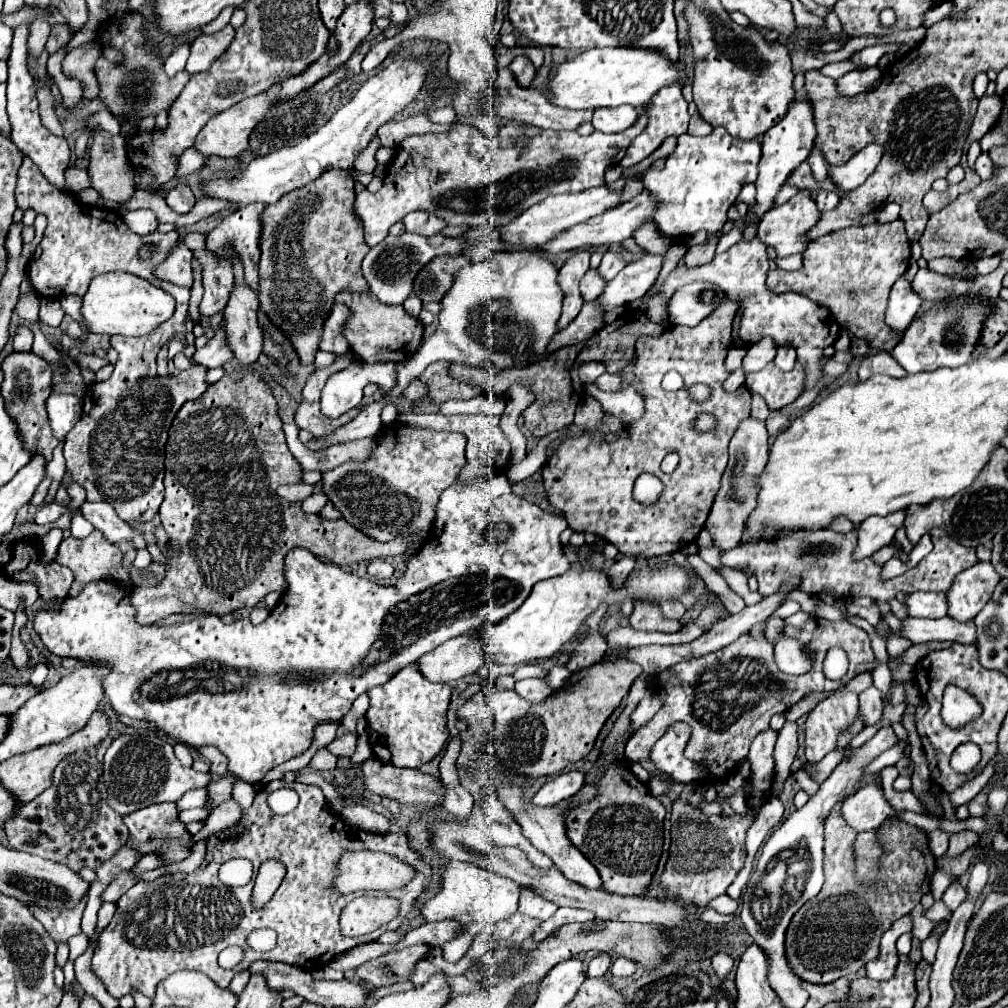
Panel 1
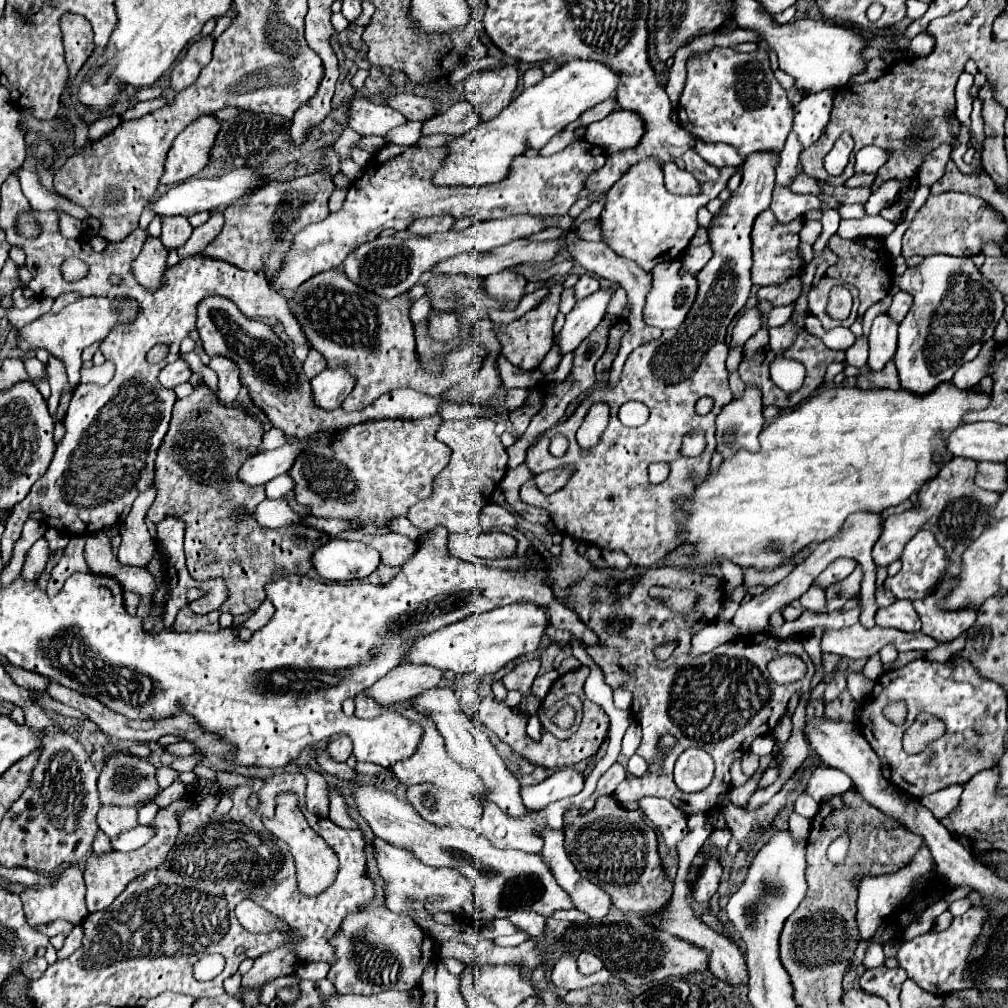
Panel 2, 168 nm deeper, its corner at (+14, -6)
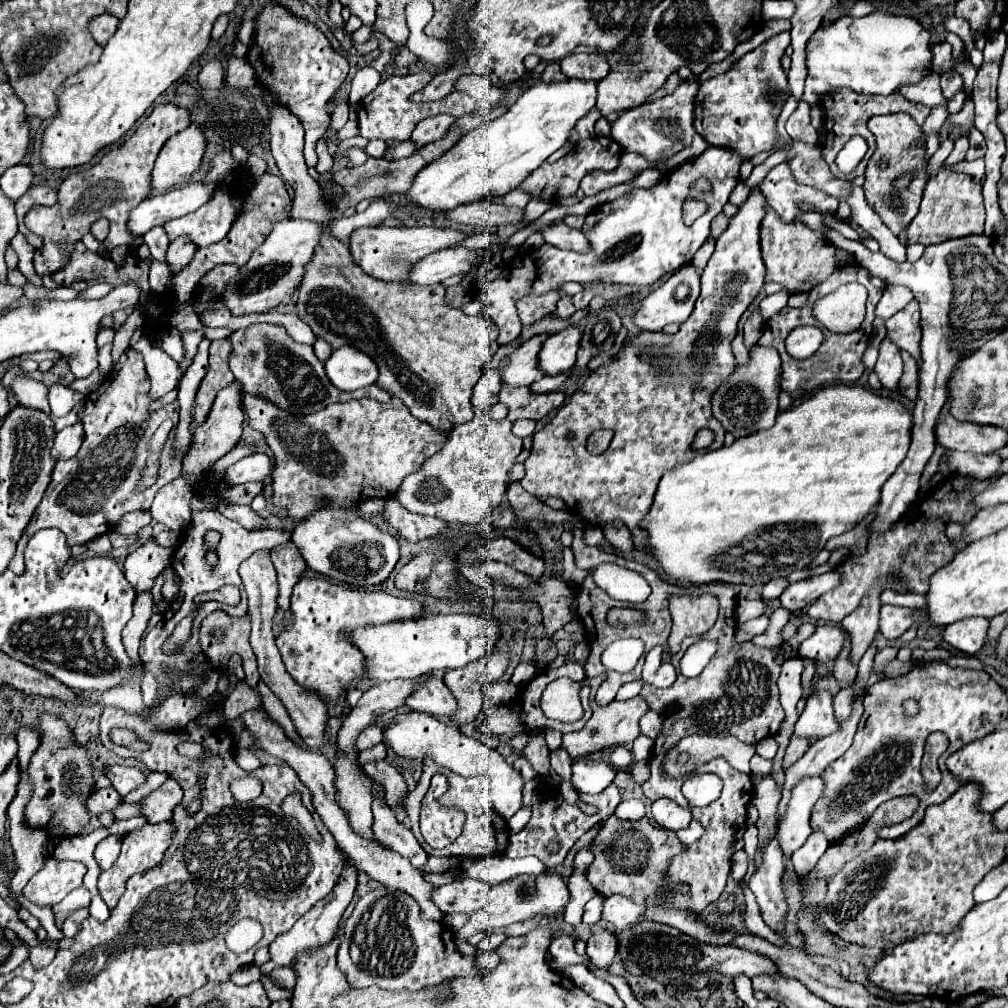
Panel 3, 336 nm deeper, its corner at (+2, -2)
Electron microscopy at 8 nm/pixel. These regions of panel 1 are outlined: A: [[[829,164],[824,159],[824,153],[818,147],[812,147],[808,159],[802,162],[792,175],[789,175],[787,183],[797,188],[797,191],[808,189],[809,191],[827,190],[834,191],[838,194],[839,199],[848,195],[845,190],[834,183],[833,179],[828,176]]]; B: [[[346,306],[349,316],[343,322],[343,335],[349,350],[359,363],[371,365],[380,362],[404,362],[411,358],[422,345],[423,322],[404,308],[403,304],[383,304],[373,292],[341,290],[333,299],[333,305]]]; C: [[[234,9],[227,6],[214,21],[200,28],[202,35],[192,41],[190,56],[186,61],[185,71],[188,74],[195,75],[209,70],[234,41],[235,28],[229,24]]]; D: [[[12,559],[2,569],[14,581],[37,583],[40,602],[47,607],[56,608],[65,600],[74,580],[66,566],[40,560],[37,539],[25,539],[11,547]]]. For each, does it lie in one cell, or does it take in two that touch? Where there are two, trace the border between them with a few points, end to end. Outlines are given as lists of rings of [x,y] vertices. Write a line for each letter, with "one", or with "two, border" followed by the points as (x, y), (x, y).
A: two, border (806, 161), (812, 175), (817, 180), (826, 176)
B: one
C: two, border (229, 25), (225, 25), (214, 33), (202, 35)
D: one

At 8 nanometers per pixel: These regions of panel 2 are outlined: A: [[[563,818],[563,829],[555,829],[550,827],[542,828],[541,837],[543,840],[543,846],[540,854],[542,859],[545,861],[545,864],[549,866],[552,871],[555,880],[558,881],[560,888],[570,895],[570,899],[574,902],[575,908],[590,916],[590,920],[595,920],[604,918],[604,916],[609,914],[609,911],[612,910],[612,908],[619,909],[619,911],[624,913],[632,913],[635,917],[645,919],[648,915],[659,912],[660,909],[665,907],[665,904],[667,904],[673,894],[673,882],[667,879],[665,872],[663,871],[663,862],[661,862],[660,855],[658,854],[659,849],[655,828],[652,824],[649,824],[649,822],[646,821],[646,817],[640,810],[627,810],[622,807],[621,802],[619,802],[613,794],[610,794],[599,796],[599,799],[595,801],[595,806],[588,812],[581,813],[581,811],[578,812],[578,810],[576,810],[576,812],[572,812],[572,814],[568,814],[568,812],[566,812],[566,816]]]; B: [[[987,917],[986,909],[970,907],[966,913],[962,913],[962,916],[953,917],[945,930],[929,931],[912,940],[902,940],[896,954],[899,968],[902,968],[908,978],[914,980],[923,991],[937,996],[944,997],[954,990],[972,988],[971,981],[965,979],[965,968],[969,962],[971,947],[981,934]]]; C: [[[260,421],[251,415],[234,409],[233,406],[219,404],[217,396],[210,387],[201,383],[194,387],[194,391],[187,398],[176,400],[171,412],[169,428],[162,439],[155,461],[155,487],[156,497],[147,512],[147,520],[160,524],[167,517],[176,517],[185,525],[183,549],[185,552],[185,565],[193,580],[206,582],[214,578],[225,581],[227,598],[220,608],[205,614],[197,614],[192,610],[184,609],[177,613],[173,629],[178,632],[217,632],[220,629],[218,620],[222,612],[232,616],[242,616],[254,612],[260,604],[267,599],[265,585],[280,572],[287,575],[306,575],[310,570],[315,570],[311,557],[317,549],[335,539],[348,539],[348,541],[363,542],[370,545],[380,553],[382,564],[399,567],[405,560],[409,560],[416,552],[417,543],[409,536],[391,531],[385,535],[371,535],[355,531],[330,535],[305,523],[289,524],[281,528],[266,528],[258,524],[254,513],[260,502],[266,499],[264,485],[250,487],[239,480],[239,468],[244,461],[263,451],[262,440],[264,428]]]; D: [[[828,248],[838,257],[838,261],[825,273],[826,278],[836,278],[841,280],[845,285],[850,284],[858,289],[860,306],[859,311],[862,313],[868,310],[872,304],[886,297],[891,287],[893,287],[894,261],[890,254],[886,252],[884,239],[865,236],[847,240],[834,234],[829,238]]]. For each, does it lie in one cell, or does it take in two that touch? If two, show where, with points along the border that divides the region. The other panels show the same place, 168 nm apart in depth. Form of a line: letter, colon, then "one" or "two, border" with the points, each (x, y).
A: two, border (563, 829), (564, 848), (573, 867), (609, 896), (612, 907)
B: one
C: one
D: one

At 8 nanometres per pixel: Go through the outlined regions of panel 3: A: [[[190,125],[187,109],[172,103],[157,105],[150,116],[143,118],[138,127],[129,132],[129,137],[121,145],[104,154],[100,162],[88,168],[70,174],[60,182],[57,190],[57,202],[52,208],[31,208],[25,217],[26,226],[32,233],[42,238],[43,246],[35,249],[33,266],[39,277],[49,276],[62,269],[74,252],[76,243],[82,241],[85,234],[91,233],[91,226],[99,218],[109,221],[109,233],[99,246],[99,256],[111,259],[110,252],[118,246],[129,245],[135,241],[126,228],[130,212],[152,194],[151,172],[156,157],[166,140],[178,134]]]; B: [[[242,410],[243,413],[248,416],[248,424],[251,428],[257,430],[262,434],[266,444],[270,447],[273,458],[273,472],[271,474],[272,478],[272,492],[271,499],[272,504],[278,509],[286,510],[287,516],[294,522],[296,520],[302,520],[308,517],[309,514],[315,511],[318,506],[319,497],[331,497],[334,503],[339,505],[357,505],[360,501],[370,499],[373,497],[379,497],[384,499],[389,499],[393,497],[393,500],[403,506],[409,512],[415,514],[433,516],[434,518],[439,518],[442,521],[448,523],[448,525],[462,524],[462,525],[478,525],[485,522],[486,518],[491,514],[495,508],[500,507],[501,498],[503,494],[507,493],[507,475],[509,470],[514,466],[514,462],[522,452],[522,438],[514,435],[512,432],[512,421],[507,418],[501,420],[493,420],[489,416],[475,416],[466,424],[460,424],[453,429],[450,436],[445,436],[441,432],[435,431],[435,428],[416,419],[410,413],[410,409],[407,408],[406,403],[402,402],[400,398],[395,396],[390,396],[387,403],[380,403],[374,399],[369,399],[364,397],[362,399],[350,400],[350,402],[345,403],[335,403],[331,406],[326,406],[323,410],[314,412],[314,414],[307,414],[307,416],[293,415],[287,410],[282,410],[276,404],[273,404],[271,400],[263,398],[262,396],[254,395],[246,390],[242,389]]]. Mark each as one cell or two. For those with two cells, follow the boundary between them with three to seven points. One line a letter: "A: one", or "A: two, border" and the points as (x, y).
A: one
B: two, border (447, 437), (437, 451), (416, 471), (411, 472), (400, 482), (393, 496)

